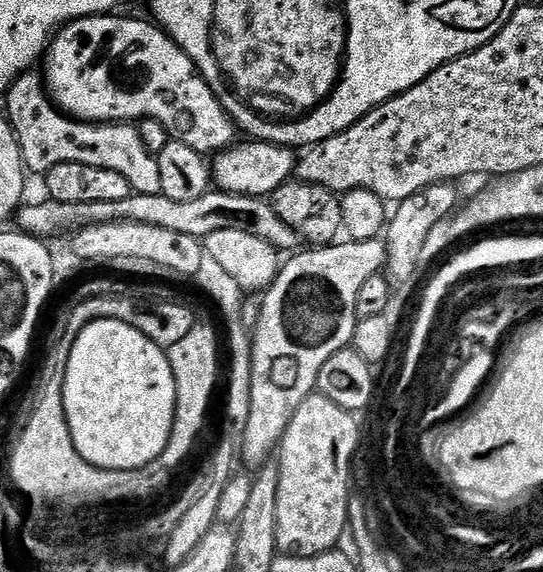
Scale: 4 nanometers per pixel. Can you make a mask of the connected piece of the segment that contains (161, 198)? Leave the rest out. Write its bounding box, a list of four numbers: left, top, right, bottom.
[16,190,300,254]

